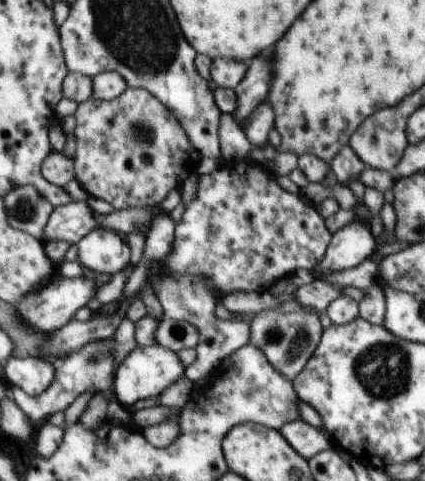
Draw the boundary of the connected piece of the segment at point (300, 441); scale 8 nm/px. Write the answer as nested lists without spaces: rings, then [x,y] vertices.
[[[301,418],[286,423],[280,429],[280,432],[294,449],[308,461],[318,453],[332,448],[327,433],[323,433],[317,427],[311,427],[309,423],[305,423],[305,420]]]

